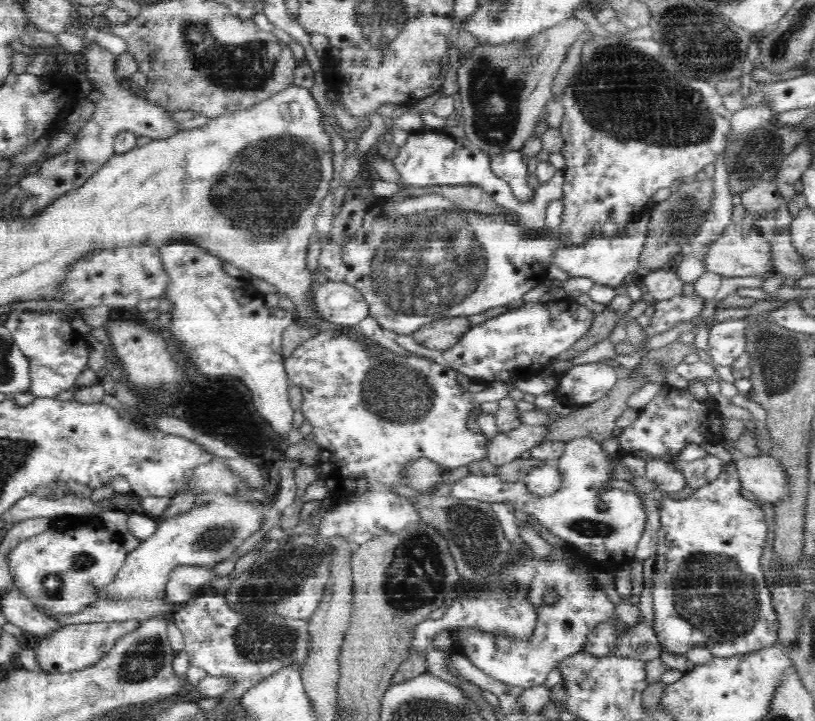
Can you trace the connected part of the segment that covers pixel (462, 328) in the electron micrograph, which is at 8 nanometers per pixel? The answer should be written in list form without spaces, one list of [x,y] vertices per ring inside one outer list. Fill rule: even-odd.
[[[441,318],[420,328],[412,337],[418,344],[426,348],[444,353],[452,350],[470,328],[467,318]]]

